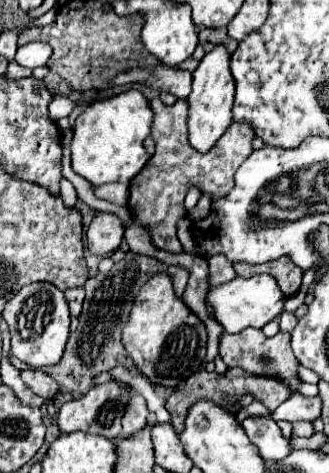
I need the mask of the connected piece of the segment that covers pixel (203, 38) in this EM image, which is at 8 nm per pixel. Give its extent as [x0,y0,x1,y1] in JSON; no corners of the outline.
[198,28,238,52]

